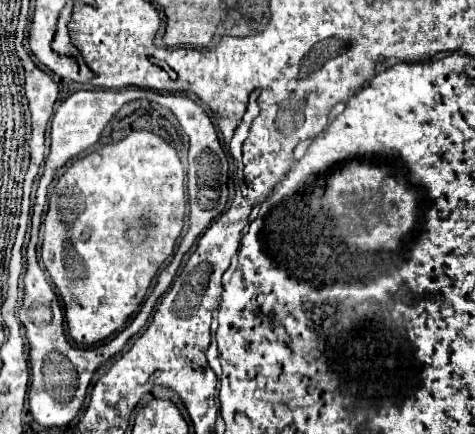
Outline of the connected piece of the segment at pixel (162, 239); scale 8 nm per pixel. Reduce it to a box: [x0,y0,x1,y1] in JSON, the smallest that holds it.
[42,130,186,344]

